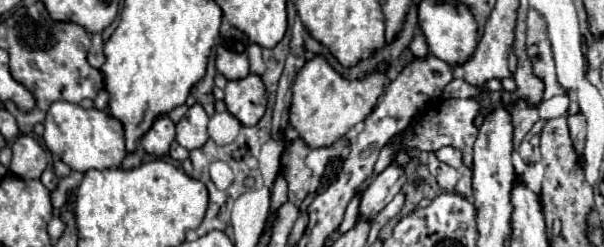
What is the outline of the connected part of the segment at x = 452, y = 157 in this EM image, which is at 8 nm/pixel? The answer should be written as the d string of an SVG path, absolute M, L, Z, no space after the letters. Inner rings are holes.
M443 147L443 149L439 149L435 155L437 155L439 161L443 161L443 163L455 167L455 169L459 169L459 167L463 165L463 161L461 161L461 153L459 153L457 149L453 149L453 147Z

